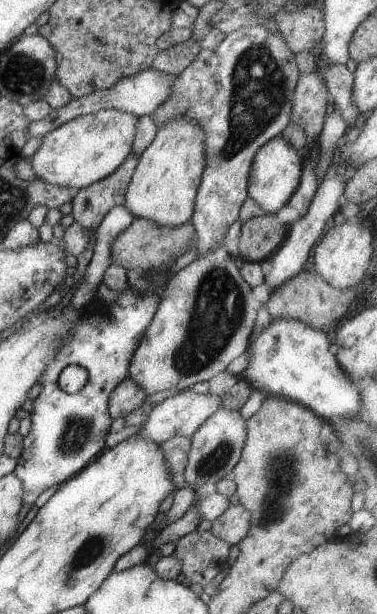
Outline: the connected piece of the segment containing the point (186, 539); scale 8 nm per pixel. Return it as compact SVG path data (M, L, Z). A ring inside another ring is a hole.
M195 530L182 537L173 552L174 557L182 561L181 580L190 587L194 584L208 585L220 573L218 569L226 567L230 548L211 531Z

